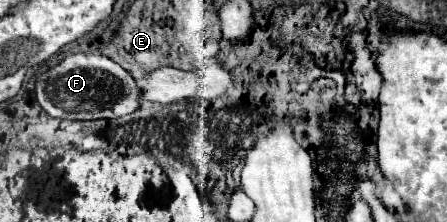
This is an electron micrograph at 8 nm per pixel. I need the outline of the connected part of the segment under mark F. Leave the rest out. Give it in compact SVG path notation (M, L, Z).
M93 52L71 54L61 64L43 72L35 84L35 96L49 116L67 120L119 118L139 110L141 106L141 90L135 78L111 58Z

